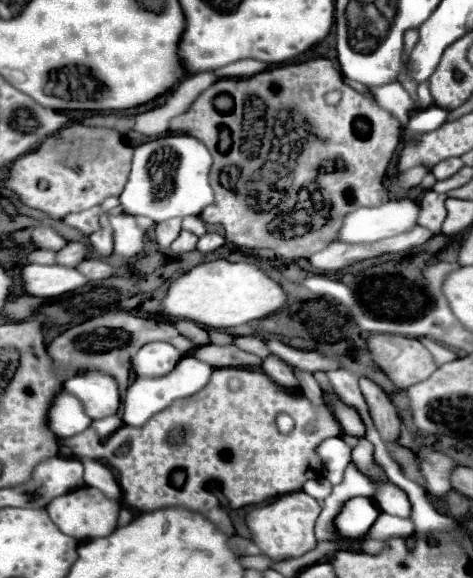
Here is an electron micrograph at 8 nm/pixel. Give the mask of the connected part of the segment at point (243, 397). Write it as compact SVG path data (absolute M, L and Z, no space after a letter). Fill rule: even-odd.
M214 369L204 389L200 389L192 397L174 401L170 407L152 415L150 421L146 421L142 427L122 425L118 431L112 433L112 445L108 447L92 427L88 427L84 433L76 437L56 439L56 441L58 445L70 447L74 457L78 459L96 459L96 461L104 459L112 469L118 469L124 503L128 507L138 509L142 513L158 511L166 507L184 507L188 511L202 513L222 533L232 537L236 531L226 508L218 499L220 491L226 497L227 508L230 509L256 505L276 495L300 491L302 483L310 479L304 477L306 471L314 471L314 473L322 471L322 461L320 457L316 457L314 451L316 445L328 437L338 437L338 435L340 435L340 425L336 423L328 405L314 409L302 393L284 391L260 369ZM289 415L294 419L296 427L290 435L282 435L276 429L274 419L290 419Z

